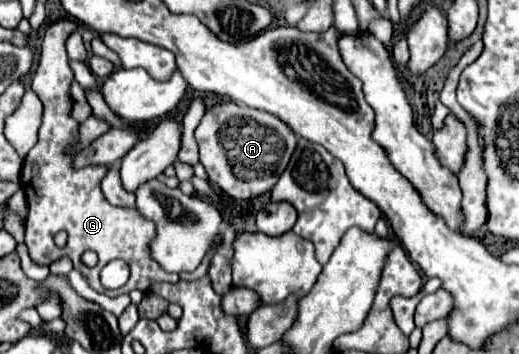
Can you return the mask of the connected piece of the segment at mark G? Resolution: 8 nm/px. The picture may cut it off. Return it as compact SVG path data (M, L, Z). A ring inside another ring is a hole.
M61 19L45 31L41 61L31 83L31 89L37 93L37 97L43 103L45 115L43 115L43 125L39 129L39 141L25 157L23 171L21 171L21 187L27 195L27 209L29 209L25 219L25 245L29 249L31 259L39 265L49 265L51 261L67 255L73 261L73 267L79 269L89 279L91 287L109 297L129 293L131 289L147 291L151 281L175 283L179 275L161 269L161 265L157 265L157 261L151 257L149 243L157 235L153 221L141 217L135 209L117 209L109 205L109 201L105 201L105 195L101 191L101 181L109 171L109 167L107 165L87 165L81 169L73 167L73 159L81 149L77 149L75 153L67 151L69 147L77 147L79 143L79 123L71 117L73 101L69 91L75 77L69 67L65 41L77 29L79 27L75 21ZM57 231L69 233L67 245L63 249L53 243L53 237ZM85 251L95 251L99 255L99 263L95 267L83 265L81 255ZM111 259L123 259L131 269L131 277L127 285L119 289L105 289L99 281L101 269Z

